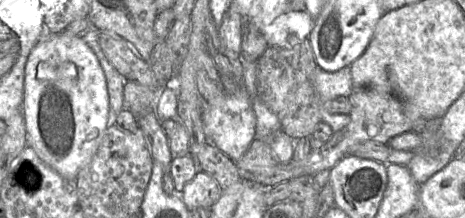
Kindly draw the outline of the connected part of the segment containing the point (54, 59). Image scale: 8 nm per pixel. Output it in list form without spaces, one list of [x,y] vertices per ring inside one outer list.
[[[43,24],[35,26],[35,41],[30,49],[24,66],[21,112],[24,119],[27,145],[36,152],[44,163],[50,166],[64,179],[69,181],[76,180],[78,172],[90,163],[110,121],[108,93],[103,70],[95,53],[82,38],[67,29],[61,33],[54,33],[46,31]]]

